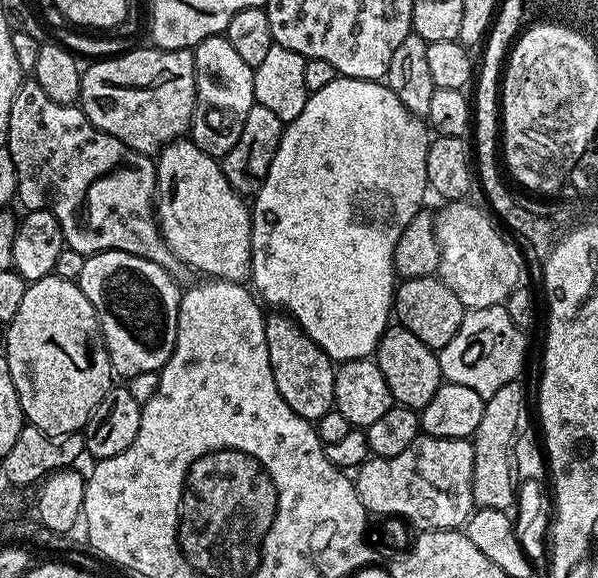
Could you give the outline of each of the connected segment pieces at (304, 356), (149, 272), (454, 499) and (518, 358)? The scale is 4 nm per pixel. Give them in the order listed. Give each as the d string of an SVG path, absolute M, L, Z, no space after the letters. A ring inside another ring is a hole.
M272 314L265 319L266 350L270 350L270 370L274 374L274 386L282 394L282 402L302 418L313 422L322 414L333 411L334 378L337 365L320 347L297 326L287 314ZM276 315L276 316L272 316Z
M95 252L93 256L85 259L82 266L82 274L79 281L82 294L86 294L86 298L90 298L90 306L94 306L94 310L98 314L98 322L100 329L104 335L104 345L108 351L108 357L112 363L112 371L117 377L127 378L134 374L146 374L147 372L159 372L164 364L170 358L170 354L176 345L176 335L178 334L178 306L180 305L181 289L176 288L177 281L163 268L158 266L158 262L150 262L146 258L138 258L134 254L126 254L125 252Z
M421 434L394 458L369 458L354 476L358 498L369 514L402 516L416 530L460 530L474 511L472 479L474 446L471 439L434 438Z
M504 304L467 309L462 326L458 326L458 334L454 334L454 338L439 349L440 375L449 384L470 386L470 390L478 390L480 396L490 397L521 375L519 372L524 368L524 340L525 333L514 326Z

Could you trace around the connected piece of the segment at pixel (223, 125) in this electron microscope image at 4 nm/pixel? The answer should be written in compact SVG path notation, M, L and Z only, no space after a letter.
M227 35L206 38L192 52L196 71L196 105L192 115L190 139L206 154L222 158L238 142L246 114L250 114L254 98L253 68L242 62L241 56L230 46Z

